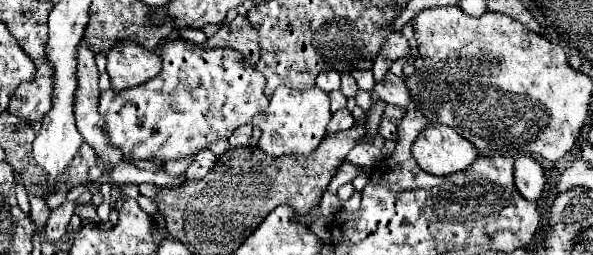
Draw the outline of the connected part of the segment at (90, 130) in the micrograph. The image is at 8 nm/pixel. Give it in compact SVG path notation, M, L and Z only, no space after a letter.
M82 41L78 47L78 89L76 89L76 99L74 99L76 127L78 127L80 135L84 137L84 141L94 149L98 161L106 167L106 173L108 173L116 163L122 161L122 155L120 155L120 151L116 151L116 147L112 147L112 143L108 143L108 135L104 131L104 123L98 113L98 97L100 97L100 87L98 87L96 61L94 61L94 55L88 49L88 45Z

